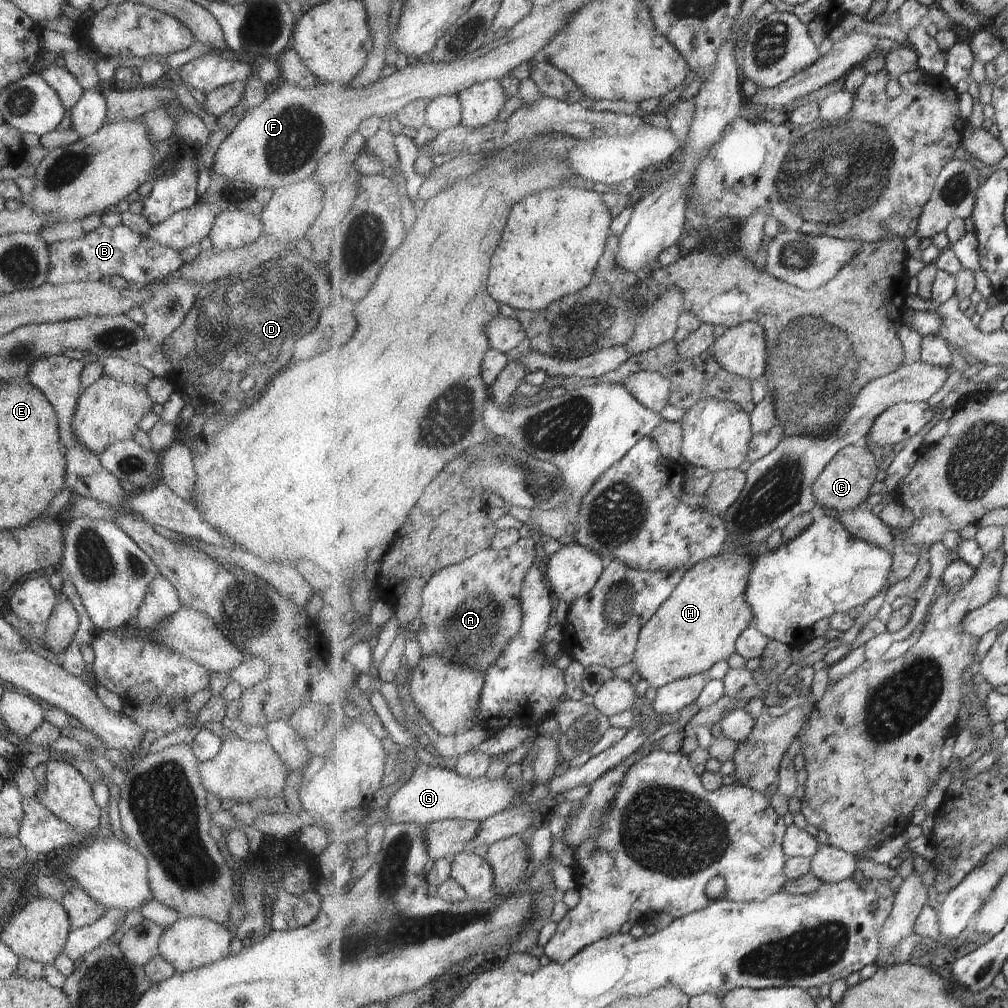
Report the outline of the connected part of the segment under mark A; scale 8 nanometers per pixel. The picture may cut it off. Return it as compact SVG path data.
M534 536L522 538L505 550L491 547L436 572L422 594L422 625L418 630L421 656L441 655L483 672L494 666L510 640L522 630L522 584L535 564L535 544Z

